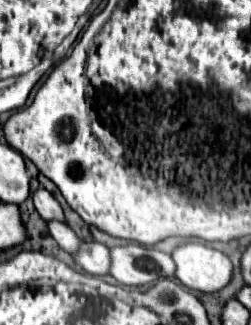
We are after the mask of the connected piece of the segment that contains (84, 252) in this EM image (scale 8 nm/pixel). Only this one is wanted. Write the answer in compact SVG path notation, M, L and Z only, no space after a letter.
M84 243L74 255L74 261L92 275L108 275L110 273L110 249L102 243Z

